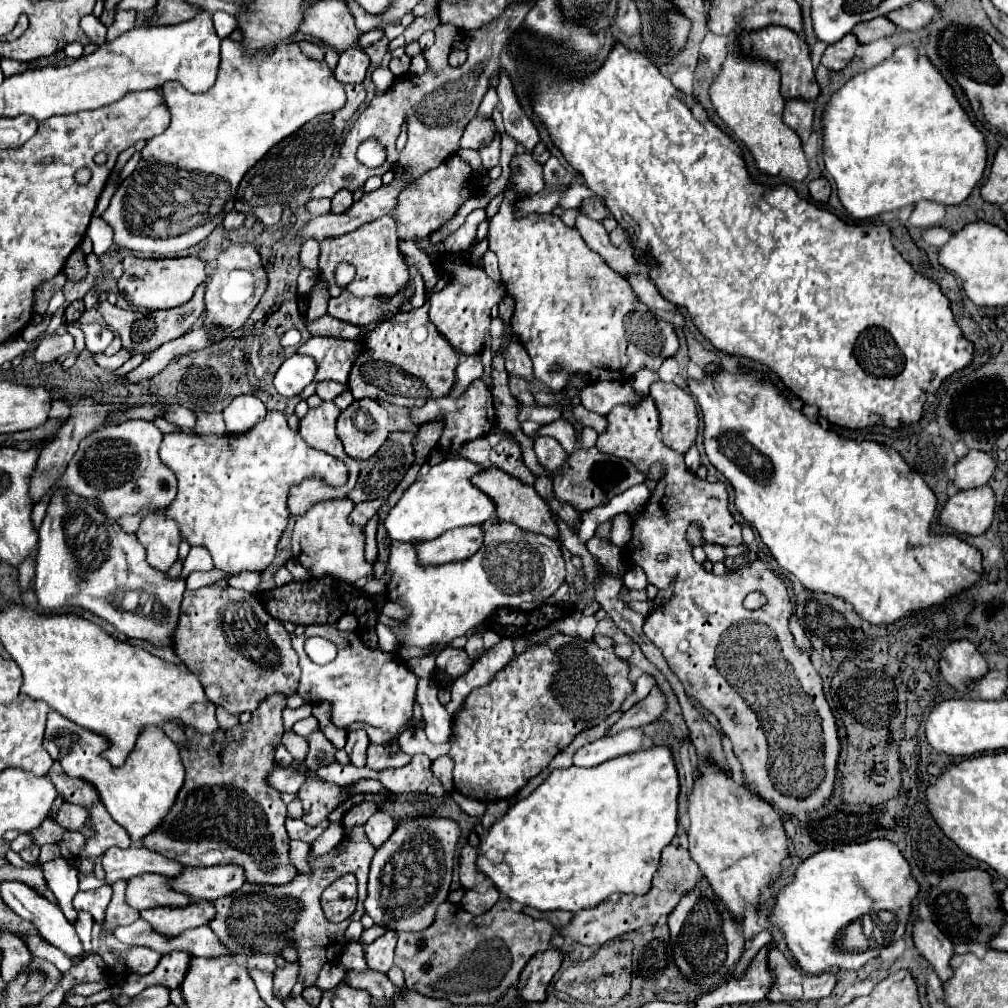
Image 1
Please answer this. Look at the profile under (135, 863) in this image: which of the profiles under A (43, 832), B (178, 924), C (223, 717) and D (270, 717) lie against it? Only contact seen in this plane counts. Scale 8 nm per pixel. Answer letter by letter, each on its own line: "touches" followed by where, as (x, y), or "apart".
A: apart
B: apart
C: apart
D: touches (163, 855)

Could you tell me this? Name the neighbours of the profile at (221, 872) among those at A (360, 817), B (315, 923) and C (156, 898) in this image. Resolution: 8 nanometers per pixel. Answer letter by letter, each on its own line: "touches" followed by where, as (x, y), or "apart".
A: apart
B: touches (229, 894)
C: touches (179, 891)

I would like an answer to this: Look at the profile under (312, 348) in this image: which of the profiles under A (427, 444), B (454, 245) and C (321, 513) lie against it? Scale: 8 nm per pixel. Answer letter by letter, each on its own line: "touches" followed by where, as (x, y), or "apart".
A: apart
B: apart
C: apart

